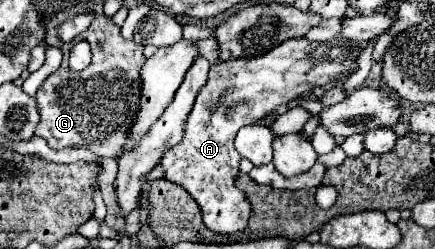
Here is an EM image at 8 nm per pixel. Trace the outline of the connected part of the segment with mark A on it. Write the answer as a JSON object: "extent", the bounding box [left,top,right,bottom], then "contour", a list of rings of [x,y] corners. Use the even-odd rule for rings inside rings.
{"extent":[160,39,364,233],"contour":[[[292,39],[292,41],[284,41],[282,45],[274,47],[272,51],[254,57],[254,59],[230,59],[230,61],[222,61],[218,65],[210,67],[210,77],[206,87],[200,89],[194,109],[188,115],[188,123],[186,123],[186,133],[182,137],[182,141],[172,147],[160,161],[160,165],[166,169],[164,179],[184,187],[194,201],[200,205],[202,209],[202,219],[204,225],[216,233],[236,233],[236,231],[244,231],[248,227],[248,219],[252,215],[250,203],[244,197],[244,193],[234,185],[234,177],[238,175],[238,165],[240,165],[240,153],[234,149],[234,137],[236,133],[246,127],[256,123],[260,117],[266,117],[272,113],[272,109],[276,105],[284,105],[308,91],[312,91],[314,87],[324,87],[328,83],[336,83],[340,79],[344,79],[346,75],[354,73],[358,69],[358,57],[364,51],[364,43],[354,43],[348,39],[332,39],[332,41],[308,41],[308,39]]]}

